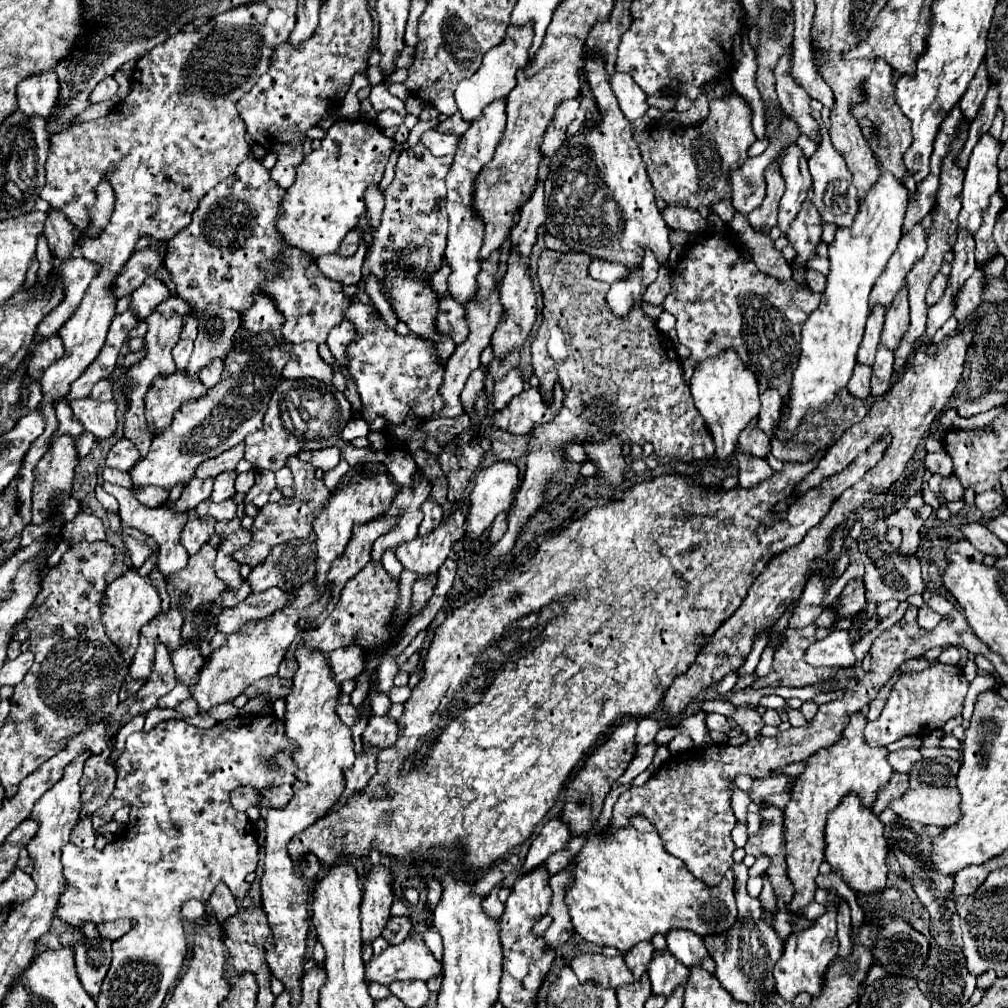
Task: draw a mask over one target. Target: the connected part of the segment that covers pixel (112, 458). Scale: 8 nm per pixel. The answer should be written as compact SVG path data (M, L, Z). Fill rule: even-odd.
M120 439L108 453L106 457L106 467L116 467L122 471L128 471L136 461L138 461L140 453L138 449L128 441L128 439Z

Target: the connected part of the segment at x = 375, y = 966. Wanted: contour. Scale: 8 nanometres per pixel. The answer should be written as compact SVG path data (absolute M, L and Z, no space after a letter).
M416 933L398 945L390 945L386 951L364 963L364 981L380 985L404 979L428 981L440 969L442 965L432 957L430 949Z

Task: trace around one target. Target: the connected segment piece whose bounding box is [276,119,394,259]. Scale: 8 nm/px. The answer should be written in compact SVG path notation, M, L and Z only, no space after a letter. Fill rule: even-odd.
M346 119L336 121L328 129L326 139L322 139L320 151L312 151L298 165L296 181L286 191L286 195L280 203L282 217L276 219L276 229L282 237L282 245L284 247L296 247L310 259L318 259L322 255L336 253L344 235L348 231L352 231L352 227L358 225L360 215L364 215L364 211L366 211L364 191L366 191L368 185L380 183L380 179L384 175L384 167L388 163L388 157L392 153L392 143L394 143L394 139L384 137L376 123L368 123L368 121L362 121L362 119L358 119L358 121L346 121Z

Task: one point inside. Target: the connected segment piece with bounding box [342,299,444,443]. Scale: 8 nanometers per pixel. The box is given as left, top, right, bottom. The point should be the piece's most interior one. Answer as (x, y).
(395, 374)

